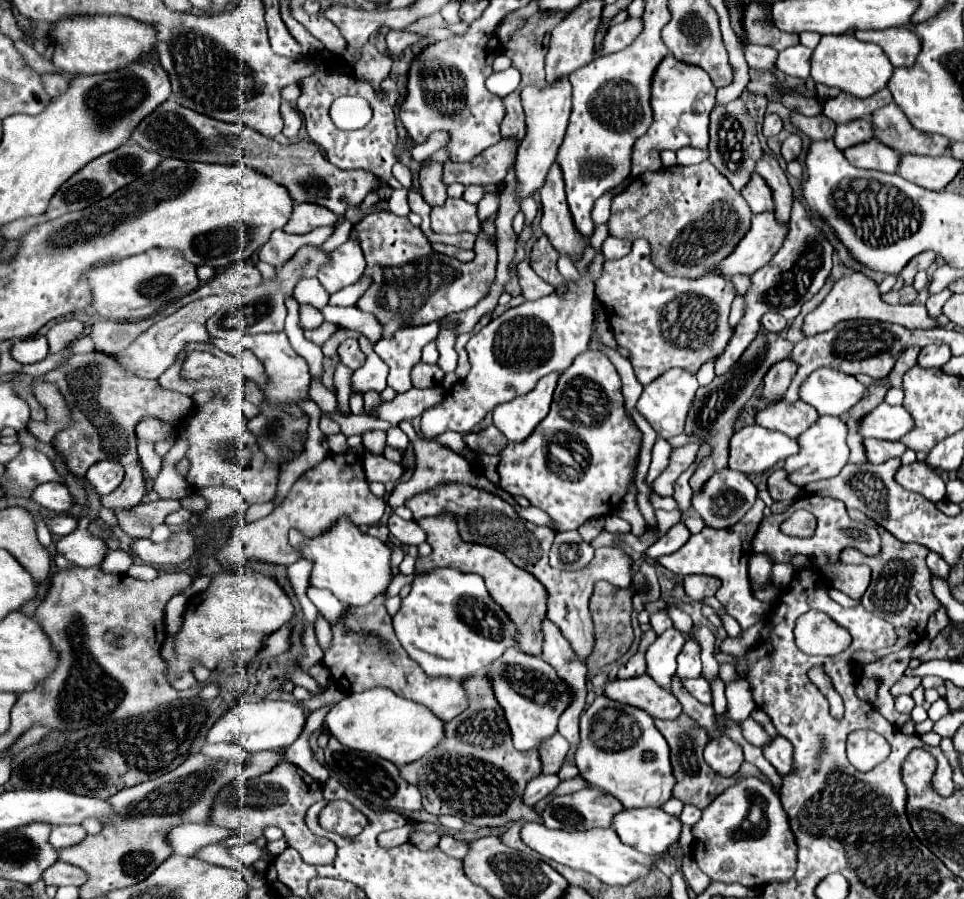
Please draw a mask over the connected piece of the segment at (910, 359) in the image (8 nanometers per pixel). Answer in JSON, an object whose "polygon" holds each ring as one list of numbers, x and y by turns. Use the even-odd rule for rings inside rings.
{"polygon":[[915,348,915,350,905,350,905,352,897,358,897,362,895,362,895,366,893,366,891,374,889,374,889,382,891,382,893,388,901,388,901,378,903,378,903,374,905,374,911,366,917,364,917,354,919,354,919,348]]}

